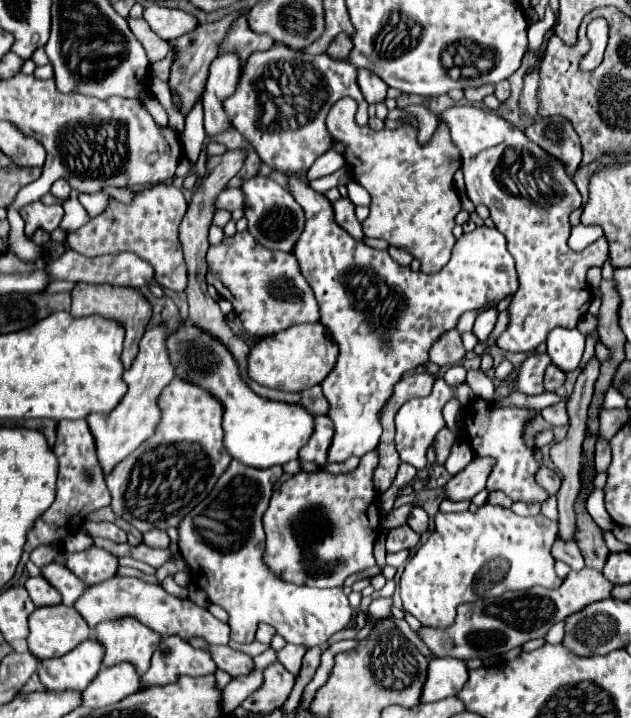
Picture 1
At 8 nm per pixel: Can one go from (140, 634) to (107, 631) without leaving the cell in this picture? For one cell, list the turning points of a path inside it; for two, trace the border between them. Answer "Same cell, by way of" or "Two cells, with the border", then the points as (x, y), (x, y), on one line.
Same cell, by way of (141, 632)

